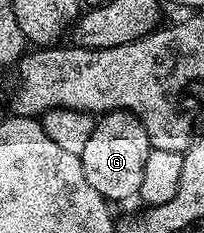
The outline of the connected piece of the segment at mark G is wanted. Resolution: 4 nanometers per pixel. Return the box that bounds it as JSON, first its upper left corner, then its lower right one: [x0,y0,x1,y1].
[80,110,151,203]

